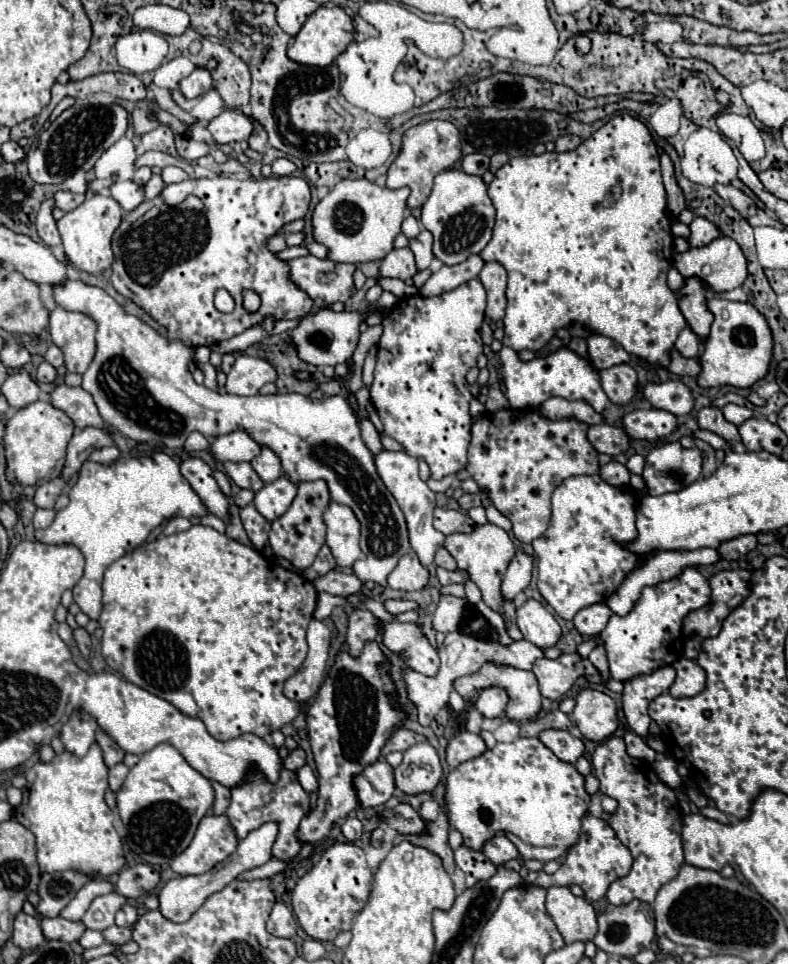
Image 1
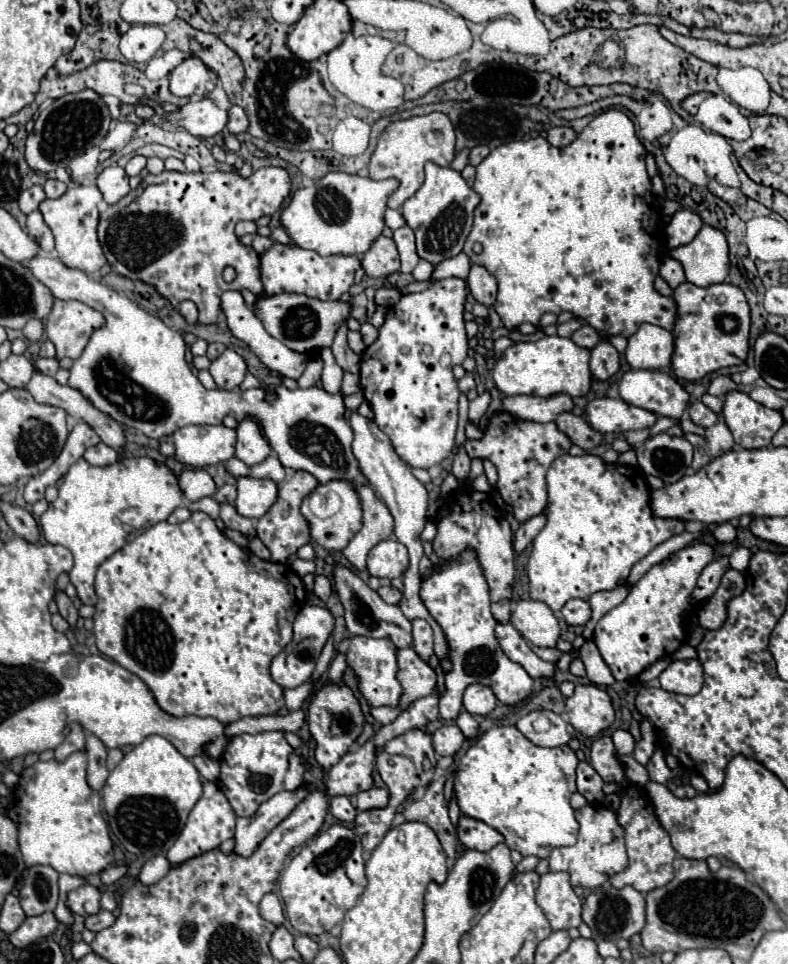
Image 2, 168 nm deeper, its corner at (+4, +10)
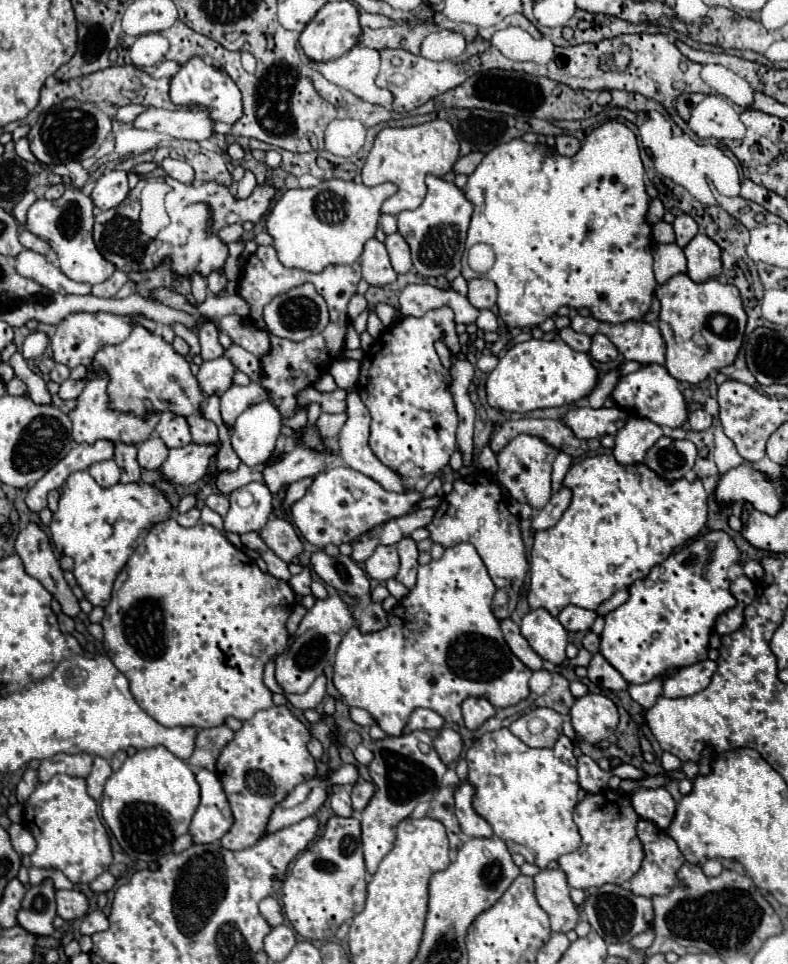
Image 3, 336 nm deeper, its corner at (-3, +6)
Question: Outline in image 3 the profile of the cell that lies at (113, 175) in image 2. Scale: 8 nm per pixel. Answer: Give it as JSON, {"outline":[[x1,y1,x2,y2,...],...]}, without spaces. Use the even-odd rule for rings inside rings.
{"outline":[[113,170,103,174,95,182,95,190,91,192,91,198,97,208,109,210,119,206,125,198,129,196,129,182,127,182,127,172]]}

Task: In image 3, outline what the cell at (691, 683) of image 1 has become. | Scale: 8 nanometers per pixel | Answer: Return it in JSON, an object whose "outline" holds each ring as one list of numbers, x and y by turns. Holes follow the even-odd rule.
{"outline":[[703,660,681,668,677,674,673,674,663,682,663,696,681,698,681,696,693,696,705,690,711,682,715,668,717,664,713,660]]}

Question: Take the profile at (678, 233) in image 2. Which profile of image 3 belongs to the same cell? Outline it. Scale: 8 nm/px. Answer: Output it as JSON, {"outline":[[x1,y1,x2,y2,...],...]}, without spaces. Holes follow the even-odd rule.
{"outline":[[681,214,681,216,677,216,675,222,673,222,673,230,675,230,675,236,677,236,677,240,675,240,677,246,679,246,679,248,685,248,685,246,697,236,699,226,697,226,697,222,695,222,691,216]]}

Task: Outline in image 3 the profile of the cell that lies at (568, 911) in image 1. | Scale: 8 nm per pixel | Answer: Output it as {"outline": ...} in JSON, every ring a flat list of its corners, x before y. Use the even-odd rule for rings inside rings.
{"outline":[[541,870,533,880,537,902,549,914,551,930,563,934,575,930,581,916,569,896,569,884,563,870]]}

